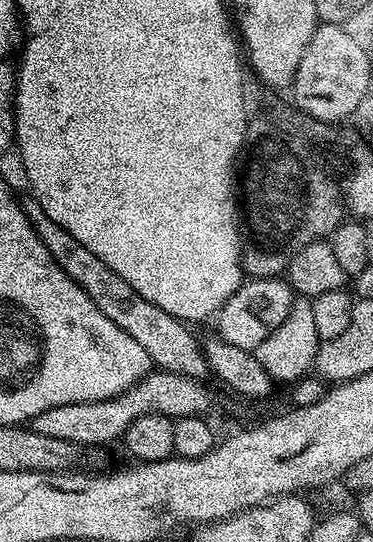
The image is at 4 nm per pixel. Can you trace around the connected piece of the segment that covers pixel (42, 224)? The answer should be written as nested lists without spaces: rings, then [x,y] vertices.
[[[33,195],[22,201],[22,211],[36,235],[40,235],[44,247],[48,247],[52,259],[56,259],[61,269],[85,291],[88,299],[96,303],[96,307],[100,307],[100,311],[104,311],[104,315],[108,315],[108,319],[112,319],[112,323],[116,323],[116,327],[120,327],[120,331],[128,331],[128,335],[132,335],[132,339],[136,339],[136,343],[140,343],[140,347],[148,351],[151,362],[159,370],[199,379],[210,373],[210,364],[206,361],[203,346],[200,341],[198,345],[197,339],[190,334],[191,326],[187,322],[177,321],[172,315],[168,315],[168,311],[160,311],[156,303],[148,303],[148,299],[136,295],[136,291],[132,291],[132,287],[128,287],[128,283],[124,283],[124,279],[120,279],[120,275],[116,275],[112,267],[96,259],[96,255],[92,255],[92,251],[88,251],[84,243],[72,239],[72,235],[68,235],[68,231],[64,231],[60,223],[48,219],[48,215],[44,215],[44,207],[40,207]]]

